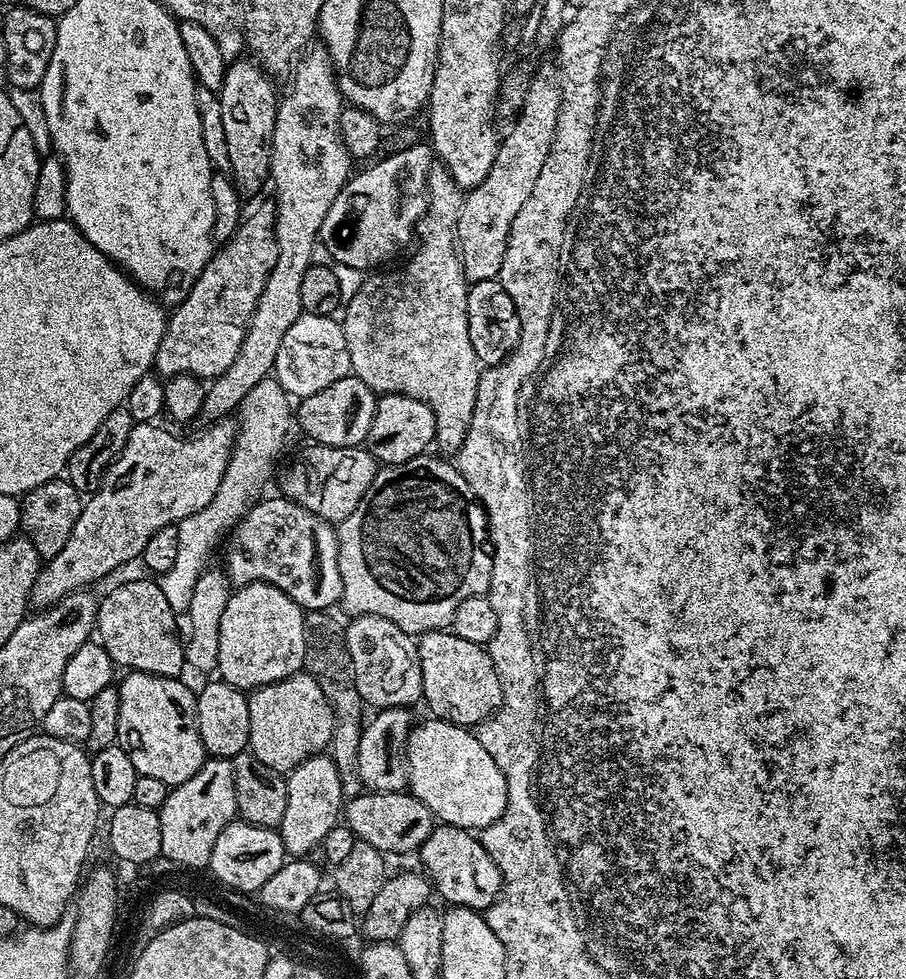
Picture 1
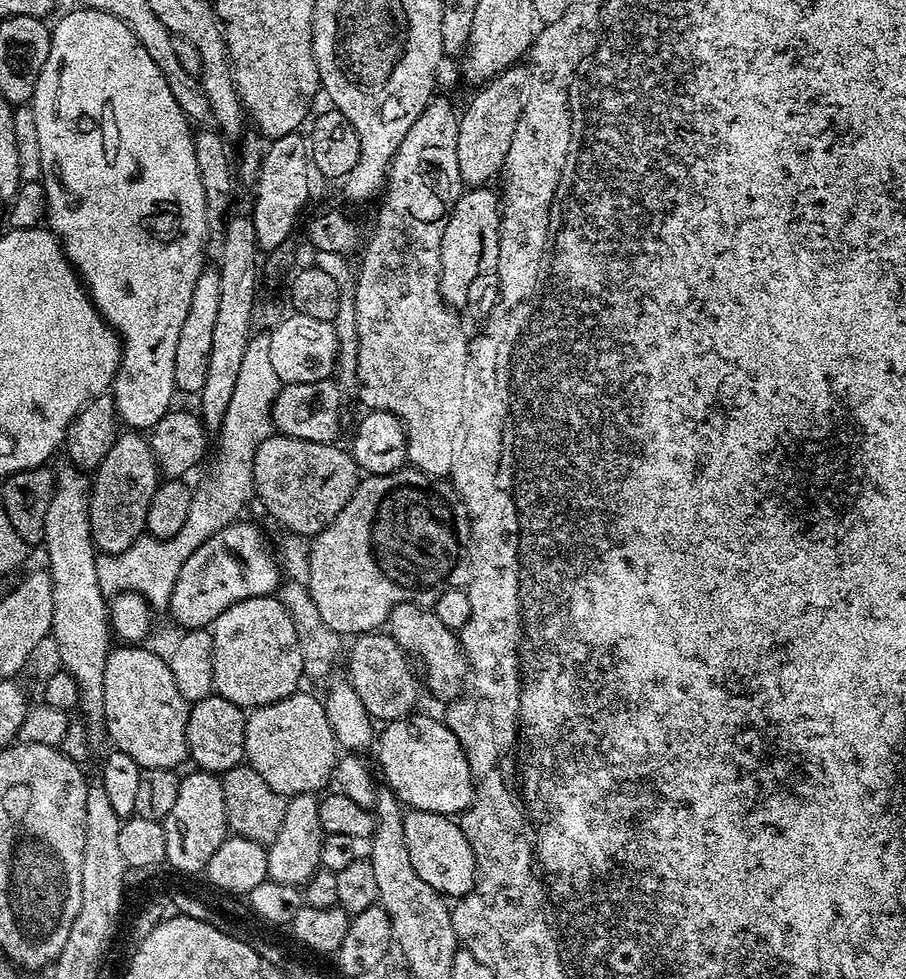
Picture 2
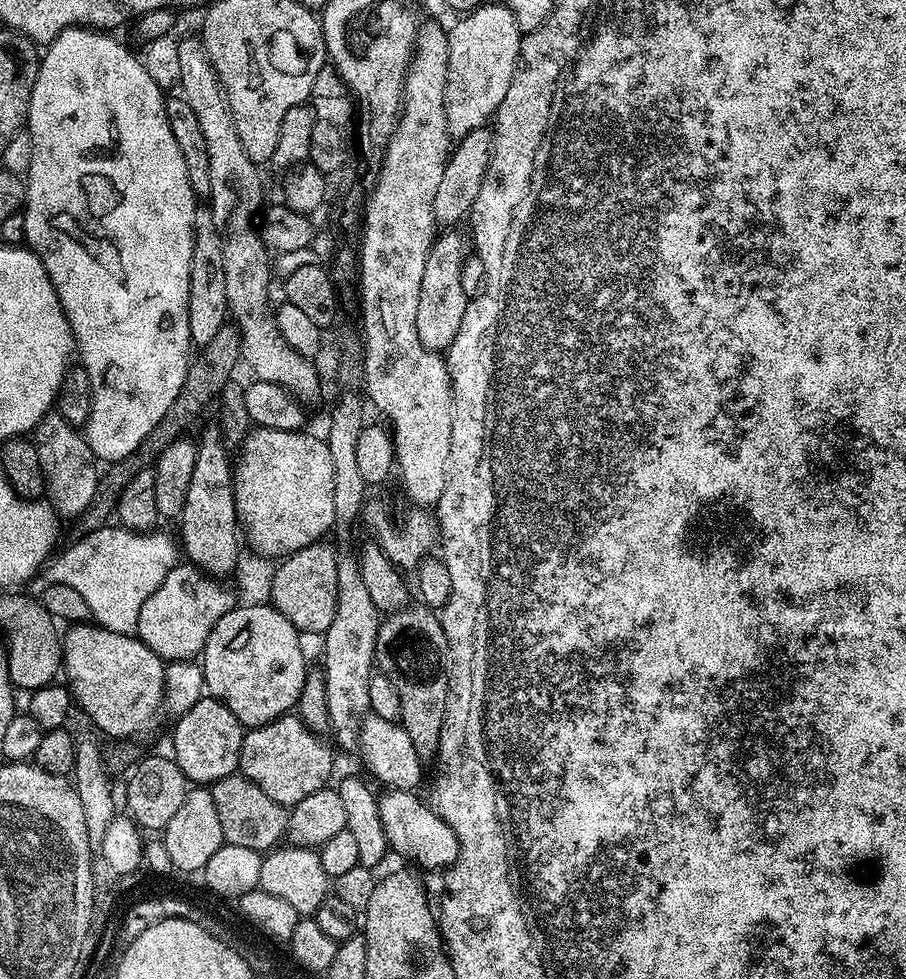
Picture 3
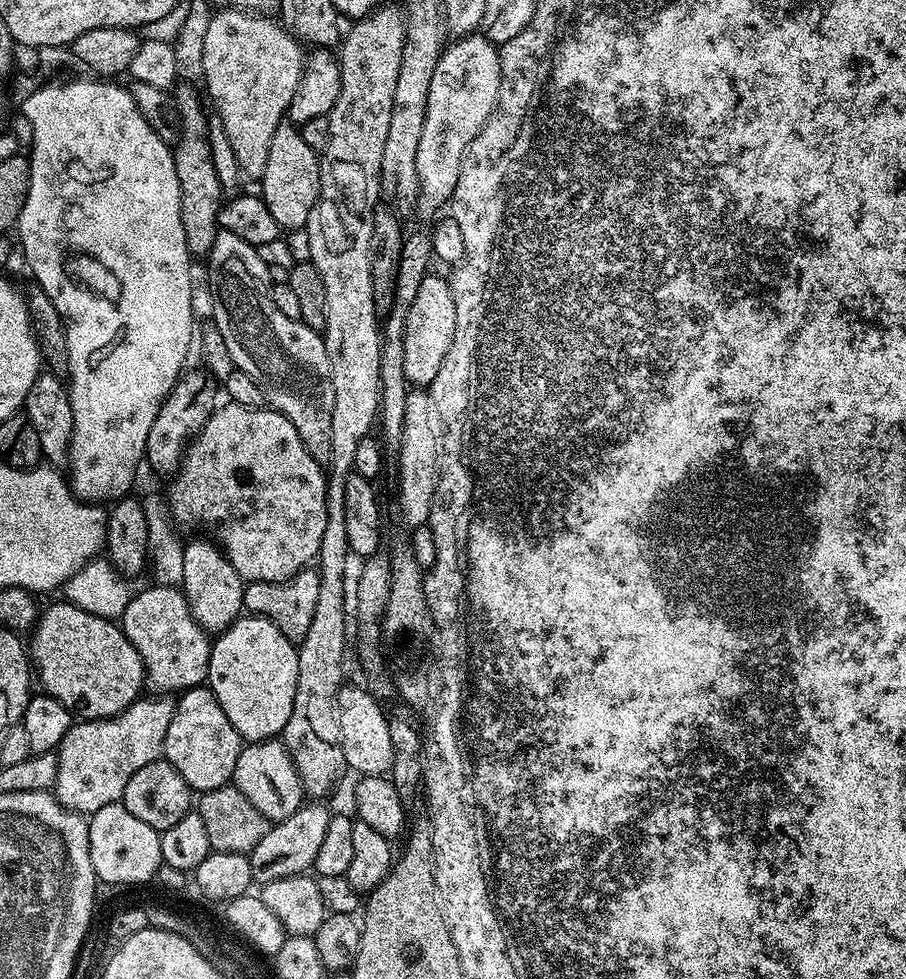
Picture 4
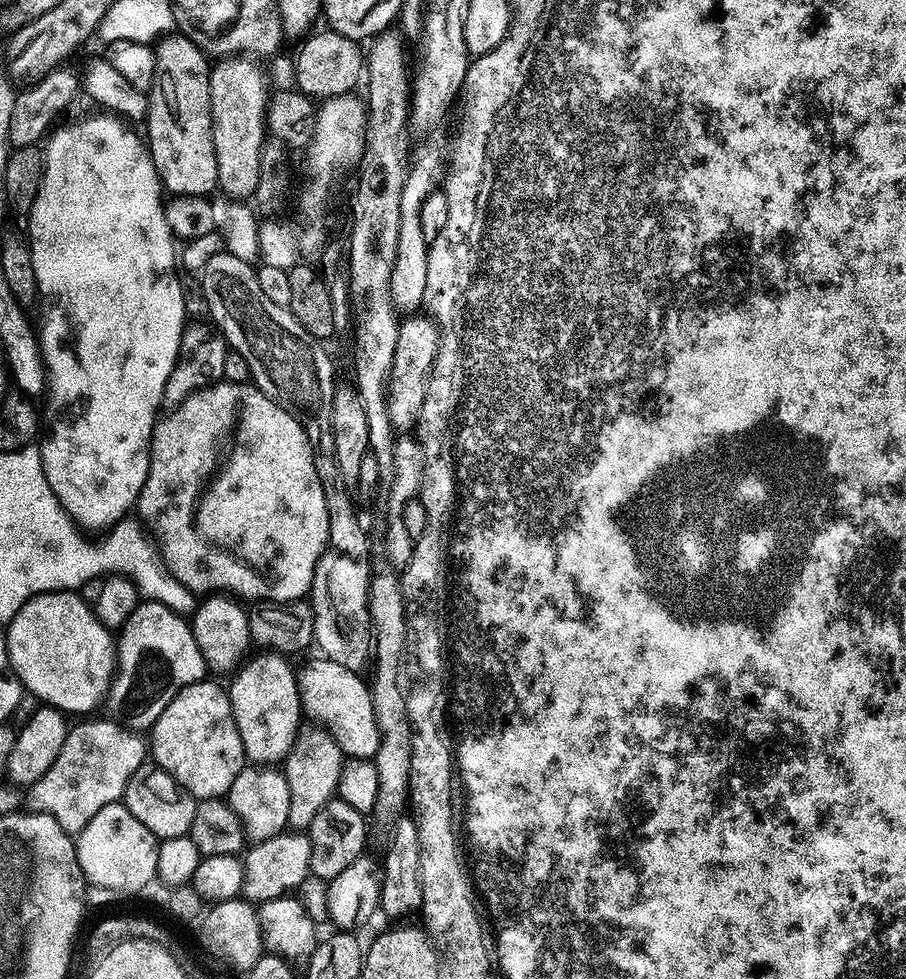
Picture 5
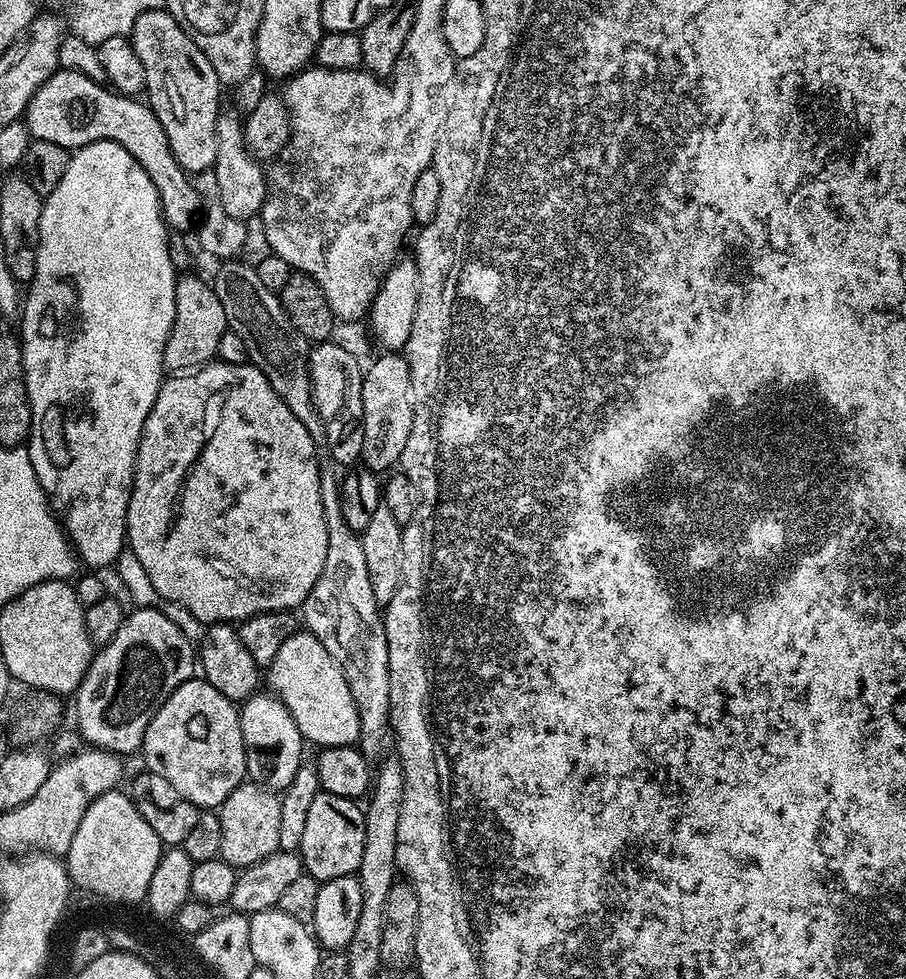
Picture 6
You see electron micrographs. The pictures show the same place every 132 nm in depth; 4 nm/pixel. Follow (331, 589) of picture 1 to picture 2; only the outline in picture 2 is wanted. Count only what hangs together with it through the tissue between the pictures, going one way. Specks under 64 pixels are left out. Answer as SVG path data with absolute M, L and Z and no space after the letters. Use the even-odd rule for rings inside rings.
M228 524L202 542L186 560L174 583L167 611L172 612L181 629L208 628L230 606L250 598L272 596L282 581L276 562L277 557L254 525Z

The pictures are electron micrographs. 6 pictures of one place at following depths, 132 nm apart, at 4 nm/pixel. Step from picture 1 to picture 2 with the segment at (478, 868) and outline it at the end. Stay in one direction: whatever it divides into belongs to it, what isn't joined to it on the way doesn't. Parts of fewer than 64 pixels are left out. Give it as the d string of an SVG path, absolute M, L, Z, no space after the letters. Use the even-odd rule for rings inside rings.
M408 810L404 814L406 850L410 850L410 863L418 870L418 878L426 882L445 898L459 898L476 886L476 859L466 834L453 817L426 810Z

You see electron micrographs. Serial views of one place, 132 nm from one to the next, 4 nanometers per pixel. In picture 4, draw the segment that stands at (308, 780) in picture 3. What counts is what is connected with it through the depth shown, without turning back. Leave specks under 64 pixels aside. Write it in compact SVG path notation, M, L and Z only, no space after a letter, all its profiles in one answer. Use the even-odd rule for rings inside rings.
M283 739L260 740L257 744L245 743L238 754L231 783L236 785L246 798L270 822L290 818L305 803L306 793L298 770L286 750Z

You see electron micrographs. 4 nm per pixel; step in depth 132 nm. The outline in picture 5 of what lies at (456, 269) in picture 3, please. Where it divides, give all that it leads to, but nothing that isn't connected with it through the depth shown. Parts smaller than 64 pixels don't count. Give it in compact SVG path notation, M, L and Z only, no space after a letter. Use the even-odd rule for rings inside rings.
M412 314L401 319L398 330L398 347L394 349L394 366L388 375L388 409L390 422L397 430L415 429L420 418L422 402L426 402L428 377L436 361L436 346L440 343L440 330L431 315Z

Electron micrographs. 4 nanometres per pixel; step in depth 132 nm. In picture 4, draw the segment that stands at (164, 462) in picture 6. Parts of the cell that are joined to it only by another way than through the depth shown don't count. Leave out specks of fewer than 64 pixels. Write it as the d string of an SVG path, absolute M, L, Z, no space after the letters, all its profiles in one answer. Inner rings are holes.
M231 402L225 403L213 411L212 416L202 430L196 436L191 437L190 443L185 451L184 460L180 464L180 469L171 477L168 492L166 491L166 503L168 505L168 515L177 525L180 524L209 524L216 528L215 543L224 550L224 556L238 570L238 574L246 581L251 582L282 582L292 576L296 576L305 566L317 559L322 546L322 534L326 530L326 494L328 493L328 482L325 469L319 462L309 454L302 438L298 438L298 430L285 418L282 413L277 412L271 406L262 408L251 408Z

